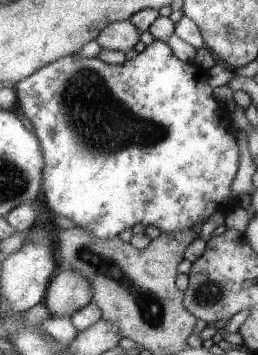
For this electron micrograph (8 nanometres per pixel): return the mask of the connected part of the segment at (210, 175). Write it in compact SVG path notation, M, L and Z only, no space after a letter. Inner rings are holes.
M152 41L144 51L122 64L111 65L98 57L81 57L78 53L57 58L35 70L28 78L16 84L18 108L32 122L35 134L43 147L43 191L46 206L50 212L73 220L78 227L90 231L98 238L105 239L119 235L124 229L136 224L156 226L162 233L190 229L197 222L204 223L216 211L227 213L237 206L237 192L230 189L235 173L240 165L239 144L237 142L236 122L232 122L232 111L226 109L220 100L216 100L212 86L212 70L204 69L194 62L184 62L175 54L168 43Z

